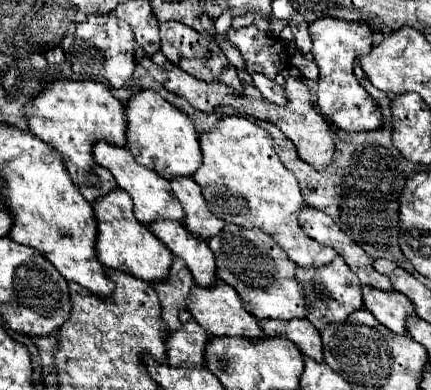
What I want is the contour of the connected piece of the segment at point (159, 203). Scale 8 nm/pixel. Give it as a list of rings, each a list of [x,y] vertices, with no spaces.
[[[95,142],[95,146],[93,146],[93,158],[95,158],[95,162],[99,166],[107,168],[113,174],[117,186],[123,188],[131,196],[135,218],[141,224],[151,224],[151,220],[163,220],[163,218],[183,222],[183,208],[179,206],[179,200],[171,194],[169,180],[159,178],[159,174],[155,174],[155,172],[147,170],[145,166],[137,164],[135,158],[133,158],[133,154],[127,148],[113,146],[113,144],[107,144],[107,142]]]

